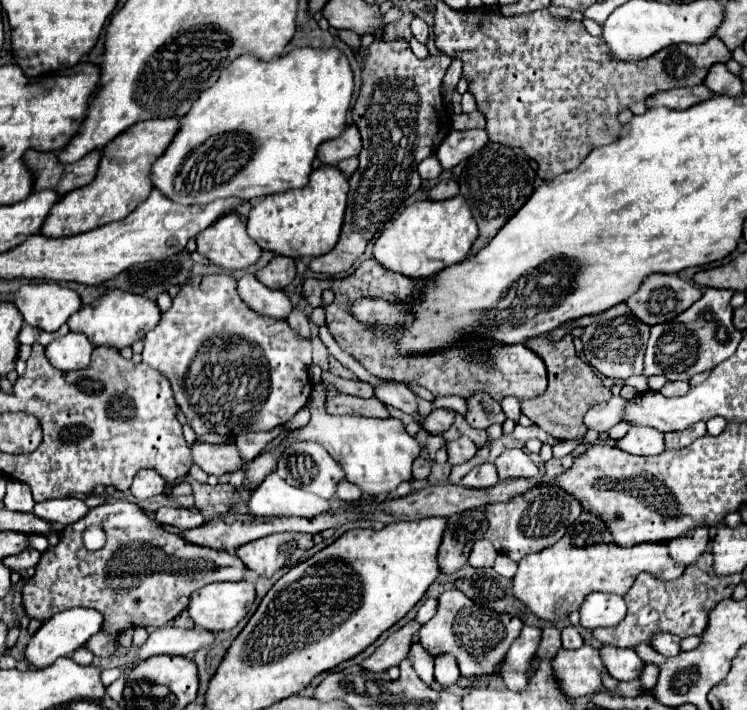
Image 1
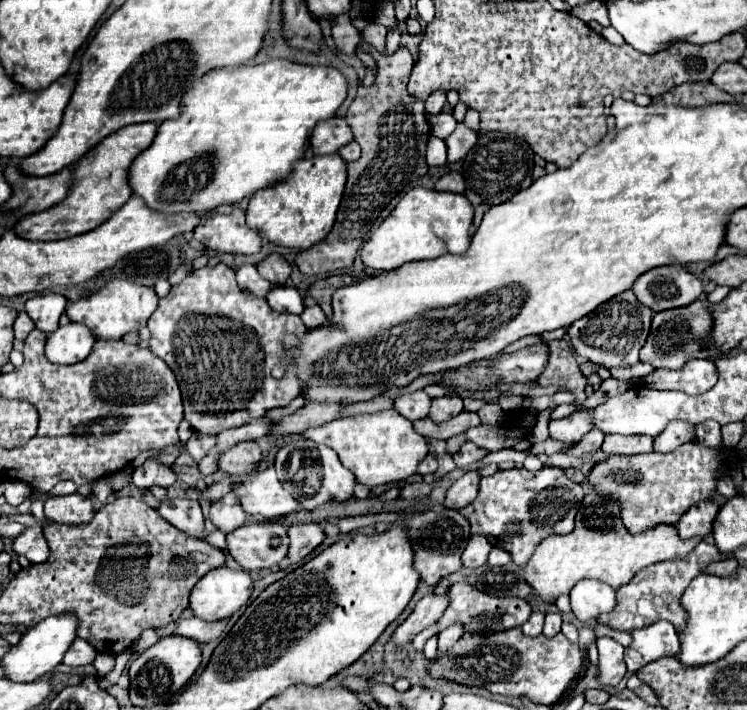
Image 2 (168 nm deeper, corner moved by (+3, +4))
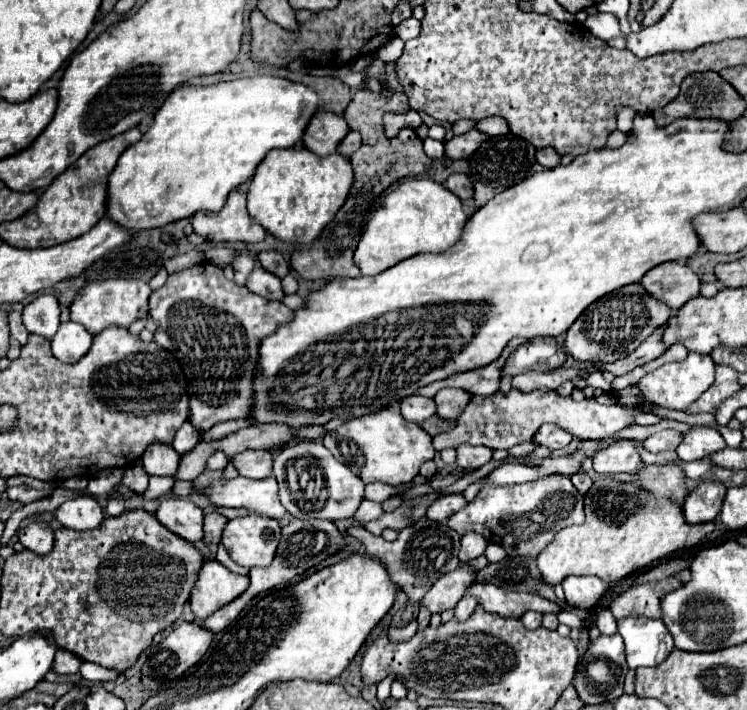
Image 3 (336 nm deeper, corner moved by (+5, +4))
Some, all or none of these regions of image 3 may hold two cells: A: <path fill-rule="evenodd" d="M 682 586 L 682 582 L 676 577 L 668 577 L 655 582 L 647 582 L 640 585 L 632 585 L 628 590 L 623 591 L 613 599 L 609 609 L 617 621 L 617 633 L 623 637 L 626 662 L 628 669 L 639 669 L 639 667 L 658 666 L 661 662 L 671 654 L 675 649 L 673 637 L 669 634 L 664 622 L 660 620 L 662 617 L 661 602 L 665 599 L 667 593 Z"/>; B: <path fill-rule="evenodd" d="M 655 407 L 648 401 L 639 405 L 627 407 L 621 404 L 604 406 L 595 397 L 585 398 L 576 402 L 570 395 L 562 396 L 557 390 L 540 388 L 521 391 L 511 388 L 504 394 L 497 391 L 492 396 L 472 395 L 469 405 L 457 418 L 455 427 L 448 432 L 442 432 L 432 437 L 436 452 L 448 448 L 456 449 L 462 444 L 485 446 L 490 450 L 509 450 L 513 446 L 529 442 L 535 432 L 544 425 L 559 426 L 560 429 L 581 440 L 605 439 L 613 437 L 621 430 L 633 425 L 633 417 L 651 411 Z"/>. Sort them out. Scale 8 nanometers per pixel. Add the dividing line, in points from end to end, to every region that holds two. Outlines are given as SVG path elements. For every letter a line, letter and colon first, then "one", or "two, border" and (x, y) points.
A: two, border (616, 619), (628, 615), (645, 615), (659, 619)
B: one

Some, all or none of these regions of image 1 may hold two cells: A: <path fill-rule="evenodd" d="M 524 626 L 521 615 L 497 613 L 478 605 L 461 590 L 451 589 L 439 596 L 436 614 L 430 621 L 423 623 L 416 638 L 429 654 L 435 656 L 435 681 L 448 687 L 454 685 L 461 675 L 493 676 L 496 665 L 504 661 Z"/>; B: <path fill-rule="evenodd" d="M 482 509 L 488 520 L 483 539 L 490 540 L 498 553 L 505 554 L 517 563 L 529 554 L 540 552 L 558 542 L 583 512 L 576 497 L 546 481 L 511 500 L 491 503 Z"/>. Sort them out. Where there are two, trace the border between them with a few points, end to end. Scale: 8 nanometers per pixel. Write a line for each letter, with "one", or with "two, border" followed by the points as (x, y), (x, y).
A: two, border (435, 657), (440, 653), (451, 653), (455, 657), (460, 675)
B: one

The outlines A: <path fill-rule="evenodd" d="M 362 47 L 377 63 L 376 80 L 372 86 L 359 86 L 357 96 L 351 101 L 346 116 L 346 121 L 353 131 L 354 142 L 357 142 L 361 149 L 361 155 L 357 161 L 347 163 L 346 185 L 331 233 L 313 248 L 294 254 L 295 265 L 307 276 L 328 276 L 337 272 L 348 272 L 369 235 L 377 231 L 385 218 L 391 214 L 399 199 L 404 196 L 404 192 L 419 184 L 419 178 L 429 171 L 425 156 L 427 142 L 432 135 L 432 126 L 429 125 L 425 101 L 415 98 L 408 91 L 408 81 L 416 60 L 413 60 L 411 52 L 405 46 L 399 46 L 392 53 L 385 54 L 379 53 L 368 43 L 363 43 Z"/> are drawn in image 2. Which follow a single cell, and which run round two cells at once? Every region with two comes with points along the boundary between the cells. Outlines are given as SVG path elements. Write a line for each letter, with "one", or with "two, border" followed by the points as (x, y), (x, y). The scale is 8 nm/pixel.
A: one

